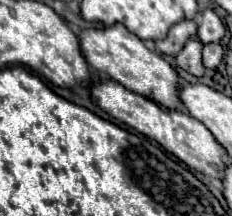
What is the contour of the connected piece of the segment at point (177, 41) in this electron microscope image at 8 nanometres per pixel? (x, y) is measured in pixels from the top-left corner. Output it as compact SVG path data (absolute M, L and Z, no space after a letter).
M182 20L178 24L174 24L166 36L166 40L160 40L156 42L156 48L162 52L162 54L170 54L170 56L176 56L184 42L196 34L196 24L192 20Z

